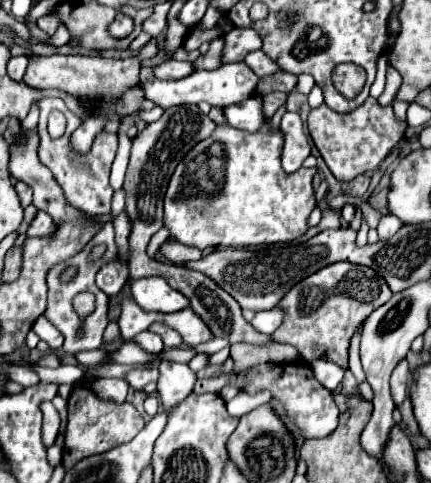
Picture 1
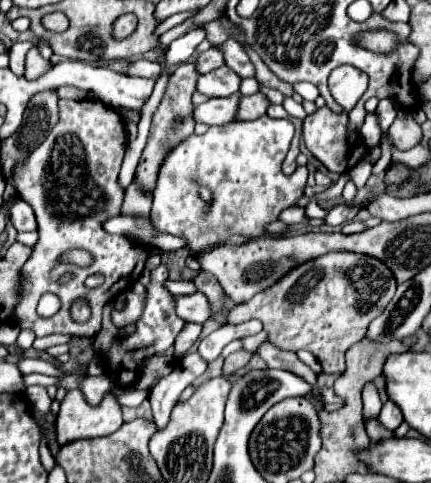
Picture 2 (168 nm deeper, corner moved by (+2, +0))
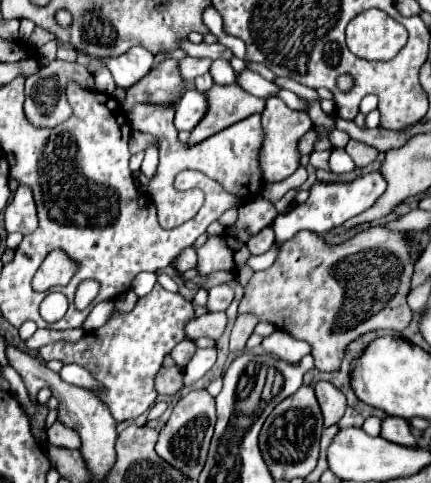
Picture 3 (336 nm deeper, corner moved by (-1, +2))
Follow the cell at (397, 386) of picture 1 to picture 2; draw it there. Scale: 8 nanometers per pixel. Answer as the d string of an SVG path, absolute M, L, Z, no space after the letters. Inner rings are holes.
M385 401L381 413L379 413L379 423L387 429L387 431L395 431L401 423L403 423L403 415L401 411L391 403L391 401Z

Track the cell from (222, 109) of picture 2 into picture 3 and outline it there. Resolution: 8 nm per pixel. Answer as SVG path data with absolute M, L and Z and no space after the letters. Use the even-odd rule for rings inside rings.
M186 91L176 105L174 125L178 131L192 131L208 113L208 99L204 93Z

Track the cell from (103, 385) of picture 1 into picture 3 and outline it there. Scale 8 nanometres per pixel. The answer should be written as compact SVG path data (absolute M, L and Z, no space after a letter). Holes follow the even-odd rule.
M54 421L54 425L48 429L48 441L58 447L68 447L68 449L78 449L82 445L82 439L76 429L64 425L62 421Z

